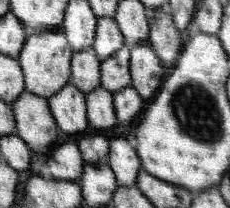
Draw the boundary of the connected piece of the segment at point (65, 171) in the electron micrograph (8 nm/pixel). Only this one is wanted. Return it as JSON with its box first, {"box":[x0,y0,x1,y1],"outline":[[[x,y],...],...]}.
{"box":[46,143,85,181],"outline":[[[58,143],[46,156],[48,169],[55,179],[80,181],[85,166],[78,145],[74,143]]]}

